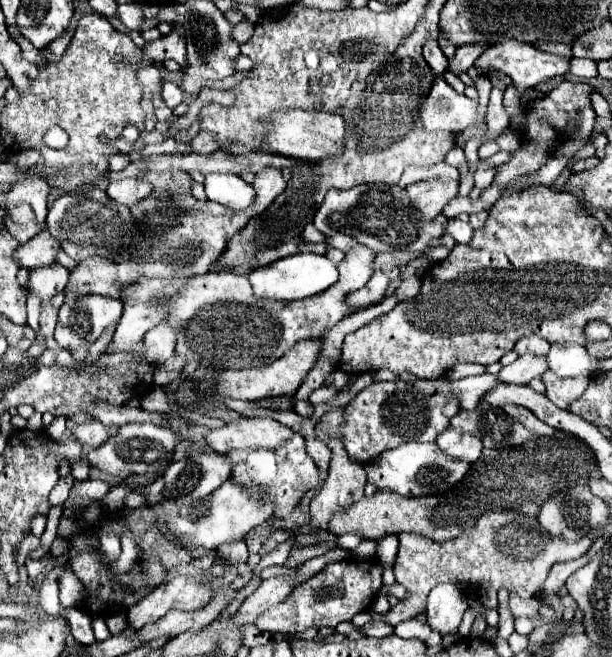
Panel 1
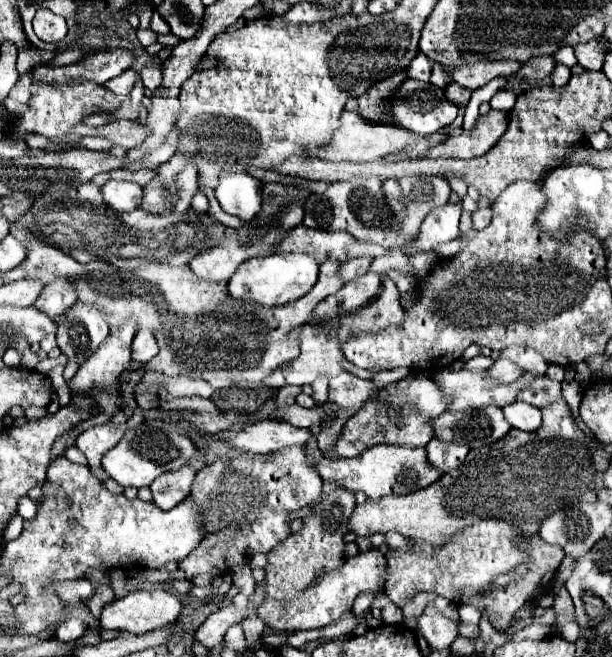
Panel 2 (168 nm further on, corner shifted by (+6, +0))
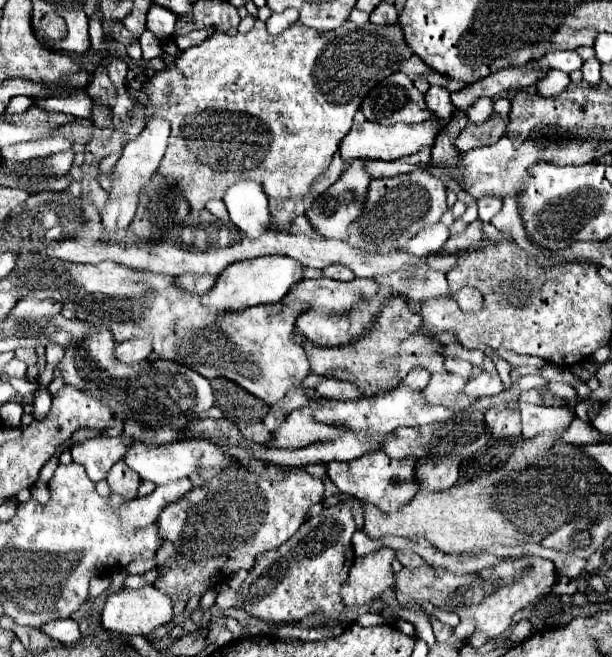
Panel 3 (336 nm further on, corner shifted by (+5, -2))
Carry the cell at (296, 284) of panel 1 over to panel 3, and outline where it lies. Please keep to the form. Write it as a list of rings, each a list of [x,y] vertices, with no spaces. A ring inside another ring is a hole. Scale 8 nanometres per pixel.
[[[260,256],[252,260],[234,262],[220,274],[214,288],[204,294],[202,304],[214,312],[244,310],[248,306],[260,306],[260,304],[276,304],[292,290],[294,284],[302,280],[302,270],[304,266],[288,256]]]

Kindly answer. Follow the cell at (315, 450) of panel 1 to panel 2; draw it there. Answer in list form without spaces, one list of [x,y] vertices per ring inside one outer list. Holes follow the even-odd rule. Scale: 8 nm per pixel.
[[[373,446],[371,450],[365,450],[361,456],[355,458],[321,458],[317,464],[319,476],[323,480],[335,482],[351,492],[363,492],[371,500],[379,500],[387,494],[411,494],[419,488],[427,488],[429,484],[437,482],[441,478],[441,472],[435,470],[427,462],[425,448],[411,448],[411,446]]]

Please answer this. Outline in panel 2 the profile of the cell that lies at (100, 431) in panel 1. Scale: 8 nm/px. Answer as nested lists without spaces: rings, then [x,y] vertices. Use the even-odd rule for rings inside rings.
[[[103,424],[103,426],[91,426],[85,432],[77,436],[77,448],[85,454],[87,464],[91,470],[101,468],[101,458],[107,450],[111,450],[121,438],[123,438],[123,426],[115,424]]]

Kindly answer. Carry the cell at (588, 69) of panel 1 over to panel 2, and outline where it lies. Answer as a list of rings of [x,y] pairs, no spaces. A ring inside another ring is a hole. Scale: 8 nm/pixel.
[[[559,64],[559,66],[553,70],[553,74],[551,74],[551,84],[553,84],[553,86],[565,86],[569,78],[571,78],[571,70],[569,70],[567,66]]]

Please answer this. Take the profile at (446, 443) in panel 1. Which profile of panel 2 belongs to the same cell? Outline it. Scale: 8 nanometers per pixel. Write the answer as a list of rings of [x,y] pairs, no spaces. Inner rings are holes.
[[[433,438],[427,446],[427,458],[429,458],[429,464],[433,468],[439,468],[441,472],[449,472],[457,466],[463,464],[469,448],[465,444],[457,444],[457,442],[441,442],[437,438]]]

